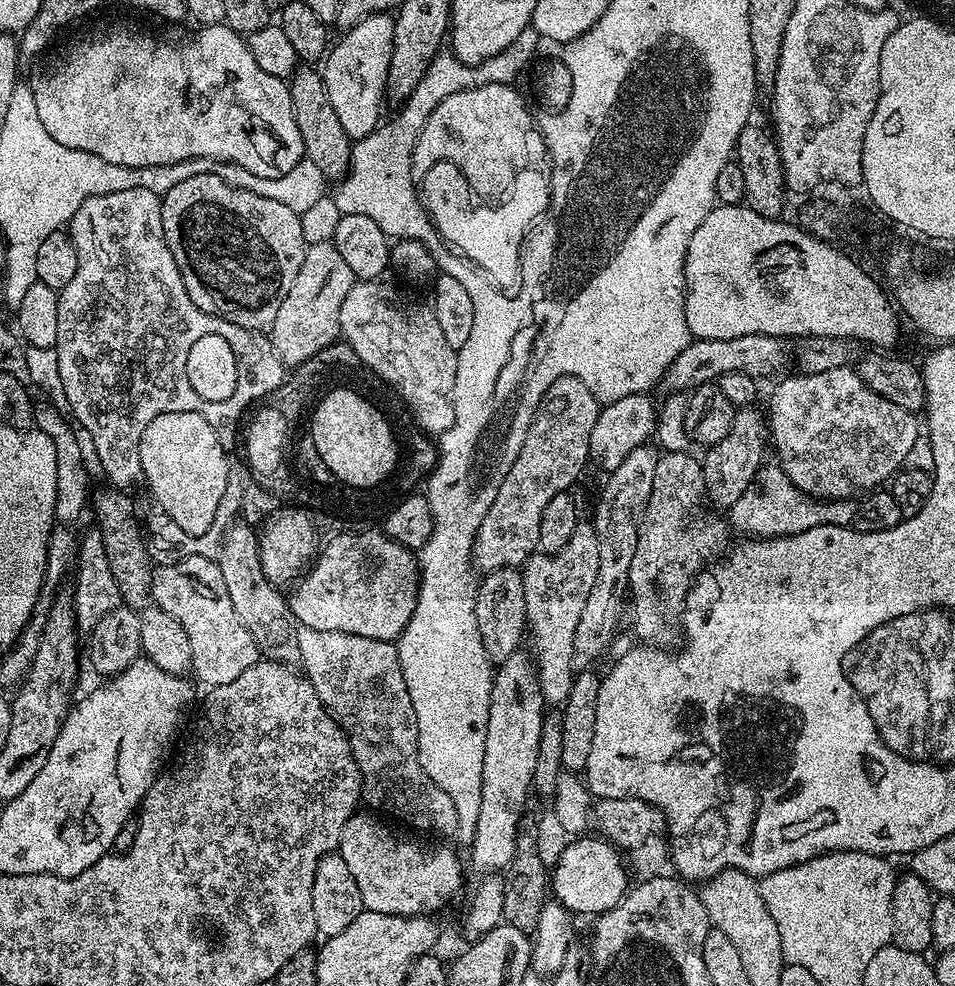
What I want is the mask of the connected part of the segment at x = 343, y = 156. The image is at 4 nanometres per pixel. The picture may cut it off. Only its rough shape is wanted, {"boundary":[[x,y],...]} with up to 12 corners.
{"boundary":[[323,75],[287,81],[305,157],[329,181],[348,174],[354,140],[342,130]]}

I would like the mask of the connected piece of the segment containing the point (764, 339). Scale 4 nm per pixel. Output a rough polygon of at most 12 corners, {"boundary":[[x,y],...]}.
{"boundary":[[779,336],[693,339],[664,371],[663,391],[684,394],[731,372],[787,373]]}

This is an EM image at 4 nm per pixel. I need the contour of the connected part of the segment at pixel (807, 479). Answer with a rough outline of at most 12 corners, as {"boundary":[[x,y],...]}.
{"boundary":[[852,368],[785,375],[775,459],[821,502],[879,489],[921,439]]}

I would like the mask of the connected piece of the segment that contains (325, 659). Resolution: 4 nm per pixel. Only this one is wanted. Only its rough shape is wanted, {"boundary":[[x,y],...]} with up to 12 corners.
{"boundary":[[298,627],[371,811],[455,837],[391,640]]}

